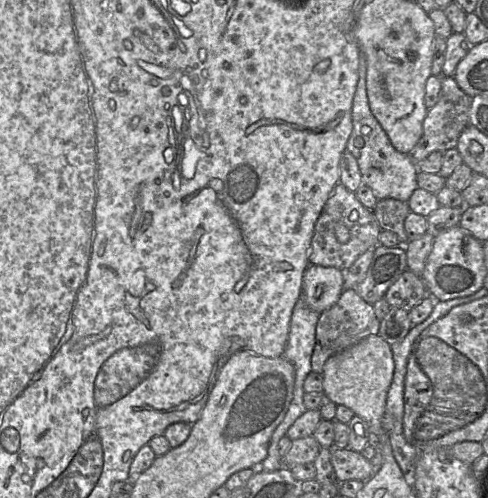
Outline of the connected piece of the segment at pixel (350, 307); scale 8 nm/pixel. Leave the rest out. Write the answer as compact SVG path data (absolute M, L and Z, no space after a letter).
M344 289L338 301L329 309L319 314L315 330L315 345L311 356L311 371L321 374L326 360L369 335L378 335L380 321L375 316L373 305L367 303L354 289Z

